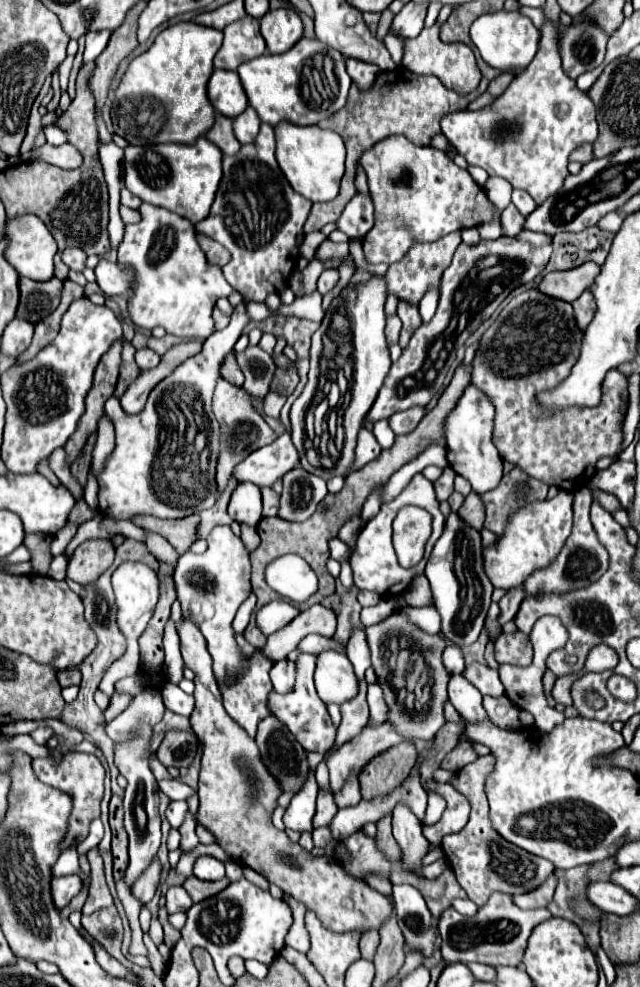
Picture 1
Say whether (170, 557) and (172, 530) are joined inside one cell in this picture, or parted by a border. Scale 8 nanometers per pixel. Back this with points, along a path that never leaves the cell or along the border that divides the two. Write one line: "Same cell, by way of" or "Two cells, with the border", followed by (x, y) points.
Two cells, with the border (145, 530), (158, 533), (158, 535), (167, 539), (168, 543), (174, 547), (179, 555)

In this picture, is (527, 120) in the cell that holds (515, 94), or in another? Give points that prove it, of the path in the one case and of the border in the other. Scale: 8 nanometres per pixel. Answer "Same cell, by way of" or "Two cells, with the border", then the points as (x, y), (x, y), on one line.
Same cell, by way of (517, 110)

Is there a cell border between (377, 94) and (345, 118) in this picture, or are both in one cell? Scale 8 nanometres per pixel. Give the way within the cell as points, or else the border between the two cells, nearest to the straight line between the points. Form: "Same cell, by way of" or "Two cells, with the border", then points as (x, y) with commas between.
Same cell, by way of (361, 109)

